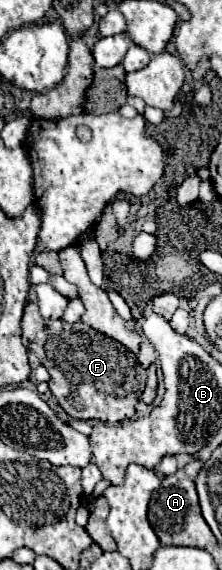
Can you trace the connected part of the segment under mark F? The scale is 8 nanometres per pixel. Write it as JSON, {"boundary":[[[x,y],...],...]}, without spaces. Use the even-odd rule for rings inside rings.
{"boundary":[[[28,301],[22,315],[22,335],[28,339],[28,349],[50,373],[50,391],[58,405],[76,419],[124,421],[134,415],[134,407],[144,391],[146,371],[136,361],[136,355],[122,343],[98,333],[82,321],[66,323],[62,319],[44,319],[36,303]]]}

